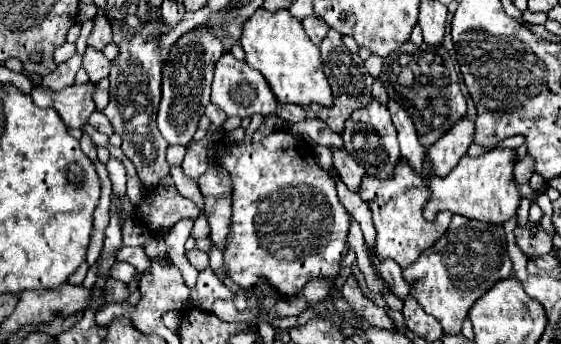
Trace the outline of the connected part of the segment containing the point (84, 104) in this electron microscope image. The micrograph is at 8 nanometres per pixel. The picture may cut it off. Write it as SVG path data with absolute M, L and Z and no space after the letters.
M72 85L64 91L50 93L42 87L34 87L32 101L38 107L52 107L62 117L62 121L70 127L82 129L88 123L88 117L96 111L96 105L92 101L94 87L90 85Z

